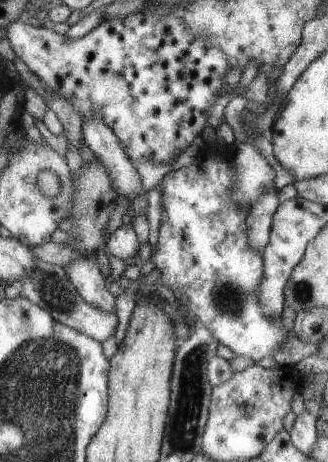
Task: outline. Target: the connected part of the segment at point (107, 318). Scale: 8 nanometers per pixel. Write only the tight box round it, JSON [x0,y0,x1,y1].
[17,260,117,343]

